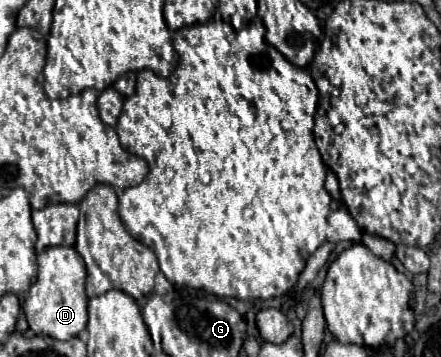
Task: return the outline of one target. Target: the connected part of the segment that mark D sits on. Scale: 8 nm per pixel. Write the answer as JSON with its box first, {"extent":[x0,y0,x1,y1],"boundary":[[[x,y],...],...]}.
{"extent":[22,246,88,340],"boundary":[[[54,246],[38,254],[38,280],[30,286],[22,304],[28,326],[36,334],[46,334],[56,340],[70,340],[78,336],[88,322],[86,314],[86,266],[82,256],[72,246]]]}

